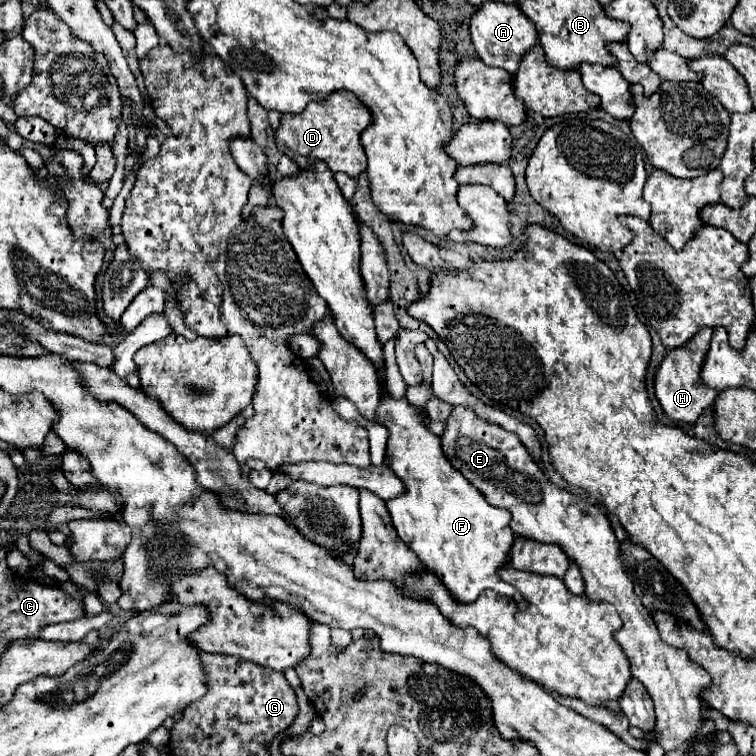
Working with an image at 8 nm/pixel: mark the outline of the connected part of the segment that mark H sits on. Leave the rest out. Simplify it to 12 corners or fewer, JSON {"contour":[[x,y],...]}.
{"contour":[[712,328],[668,348],[654,392],[674,422],[694,424],[716,390],[696,380]]}

